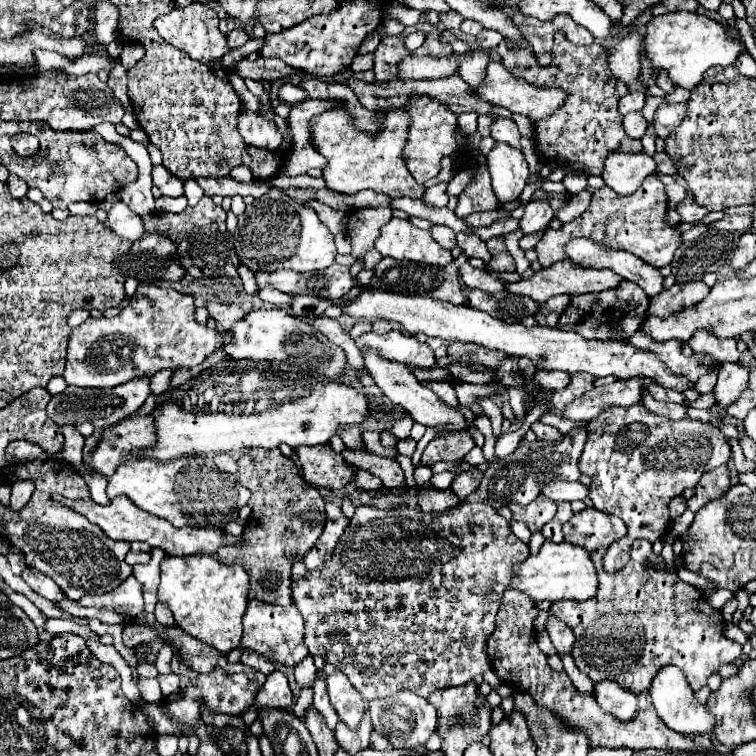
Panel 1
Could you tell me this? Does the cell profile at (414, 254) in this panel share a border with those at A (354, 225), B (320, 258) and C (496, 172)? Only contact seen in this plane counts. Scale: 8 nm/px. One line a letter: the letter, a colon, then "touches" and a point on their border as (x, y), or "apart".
A: touches (379, 232)
B: apart
C: apart

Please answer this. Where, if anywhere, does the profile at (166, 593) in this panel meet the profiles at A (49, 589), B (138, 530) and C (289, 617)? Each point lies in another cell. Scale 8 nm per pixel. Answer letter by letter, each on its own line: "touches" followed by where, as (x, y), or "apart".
A: apart
B: touches (191, 554)
C: touches (242, 622)

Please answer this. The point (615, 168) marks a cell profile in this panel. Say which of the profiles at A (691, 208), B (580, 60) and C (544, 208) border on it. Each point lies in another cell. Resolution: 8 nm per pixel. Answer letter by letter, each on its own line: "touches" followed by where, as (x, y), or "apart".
A: apart
B: touches (616, 150)
C: apart

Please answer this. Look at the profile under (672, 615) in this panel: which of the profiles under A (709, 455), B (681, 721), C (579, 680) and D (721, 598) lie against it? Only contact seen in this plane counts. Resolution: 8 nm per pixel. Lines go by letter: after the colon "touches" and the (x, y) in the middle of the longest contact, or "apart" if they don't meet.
A: touches (613, 515)
B: touches (678, 668)
C: touches (581, 671)
D: touches (711, 604)

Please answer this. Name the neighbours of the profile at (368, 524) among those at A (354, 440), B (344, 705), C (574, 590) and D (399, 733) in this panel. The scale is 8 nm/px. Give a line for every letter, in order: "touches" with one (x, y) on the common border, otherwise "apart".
A: apart
B: touches (349, 680)
C: touches (514, 570)
D: touches (400, 691)

